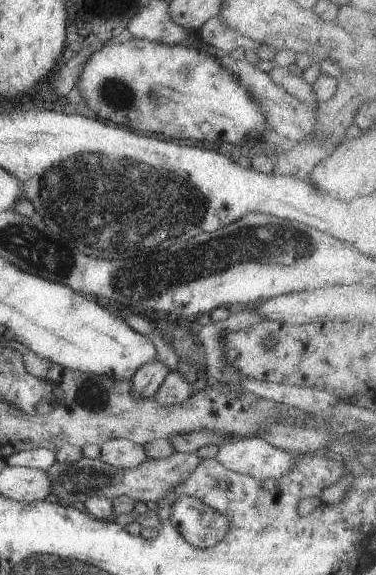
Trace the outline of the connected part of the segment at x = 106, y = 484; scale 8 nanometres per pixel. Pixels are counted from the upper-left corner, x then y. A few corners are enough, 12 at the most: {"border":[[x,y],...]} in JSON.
{"border":[[173,452],[133,468],[83,456],[45,470],[61,504],[159,501],[202,459]]}

